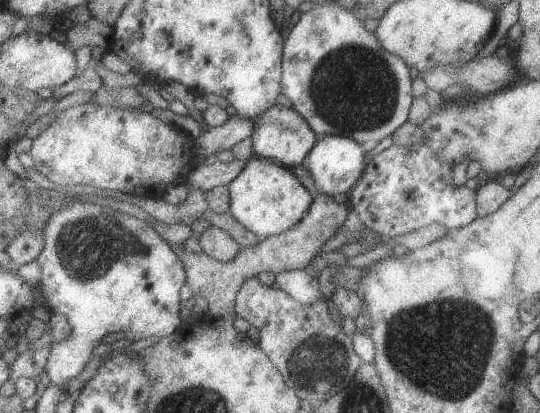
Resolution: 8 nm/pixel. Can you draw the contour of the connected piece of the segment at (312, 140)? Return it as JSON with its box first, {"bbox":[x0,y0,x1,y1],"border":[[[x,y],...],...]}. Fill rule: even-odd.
{"bbox":[251,104,320,167],"border":[[[280,104],[254,119],[254,132],[251,135],[256,156],[270,159],[284,167],[296,167],[309,157],[310,152],[318,145],[320,136],[310,127],[306,118],[293,108]]]}

